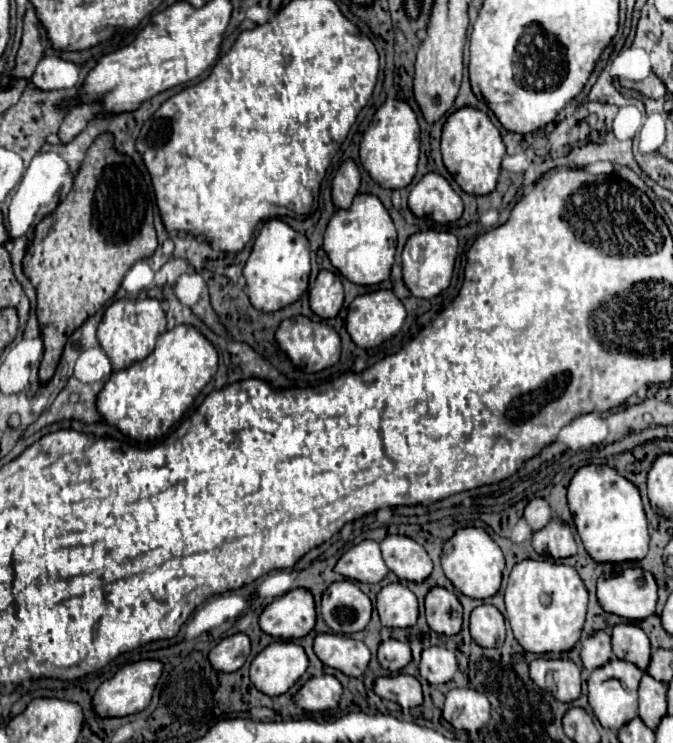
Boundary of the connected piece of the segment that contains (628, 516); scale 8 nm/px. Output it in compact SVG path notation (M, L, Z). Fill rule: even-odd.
M608 466L580 468L568 486L568 506L586 552L596 562L636 562L648 554L648 524L638 488Z

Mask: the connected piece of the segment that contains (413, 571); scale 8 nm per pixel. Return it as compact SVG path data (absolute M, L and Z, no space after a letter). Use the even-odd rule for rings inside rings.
M386 536L380 542L386 566L408 582L422 584L432 572L432 560L426 550L408 536Z

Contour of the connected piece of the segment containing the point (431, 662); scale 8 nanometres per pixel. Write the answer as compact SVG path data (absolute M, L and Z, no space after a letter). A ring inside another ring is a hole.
M432 646L422 652L420 660L420 674L426 678L430 684L446 684L454 678L458 670L458 662L454 652L442 648L442 646Z

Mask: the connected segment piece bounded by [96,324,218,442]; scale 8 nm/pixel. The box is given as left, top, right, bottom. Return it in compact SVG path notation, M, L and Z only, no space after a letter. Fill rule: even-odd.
M180 324L158 338L148 358L134 362L126 370L114 372L96 404L108 424L138 442L152 442L158 438L158 432L162 438L184 416L216 370L218 352L212 342L196 326Z

